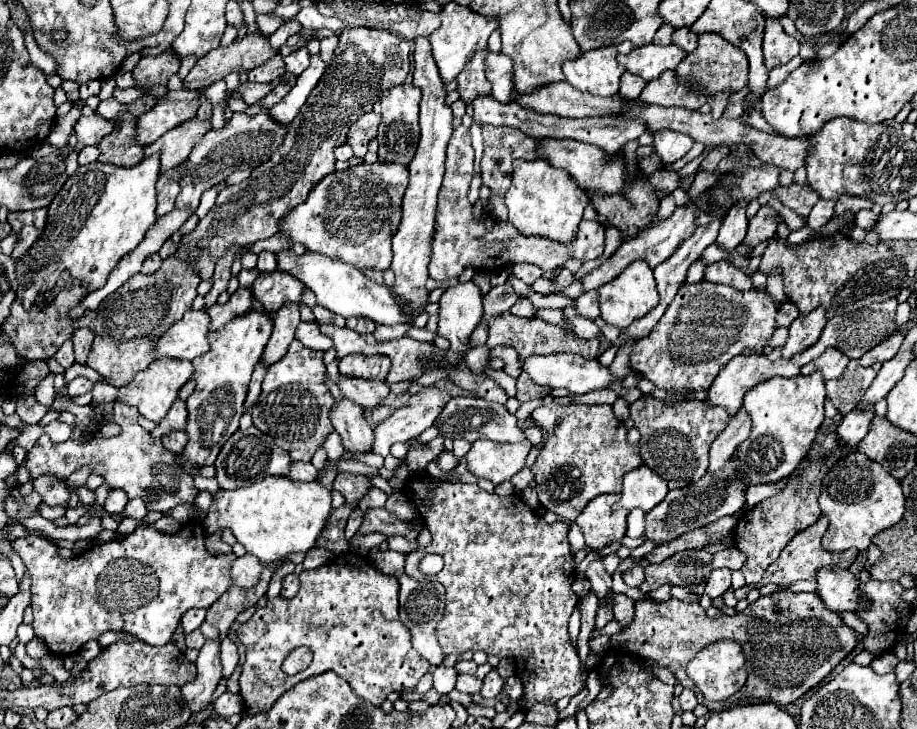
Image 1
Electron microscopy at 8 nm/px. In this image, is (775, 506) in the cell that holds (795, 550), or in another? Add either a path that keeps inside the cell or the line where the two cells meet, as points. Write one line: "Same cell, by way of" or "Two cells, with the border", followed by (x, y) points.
Two cells, with the border (764, 574), (768, 565), (771, 565), (782, 554), (784, 547), (800, 531), (806, 530), (817, 522), (818, 517), (822, 514)

